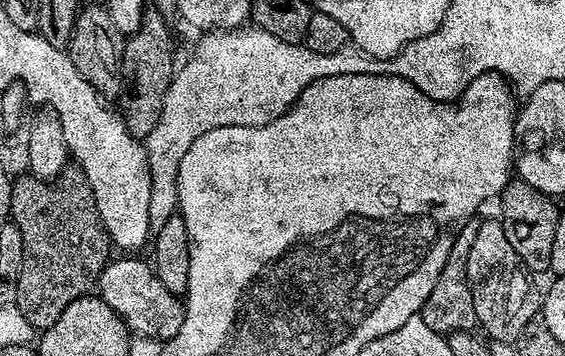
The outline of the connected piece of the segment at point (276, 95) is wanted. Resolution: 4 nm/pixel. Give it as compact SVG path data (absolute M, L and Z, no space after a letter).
M254 26L208 31L202 38L204 40L200 42L195 57L171 77L171 85L161 106L161 118L145 141L147 169L151 172L149 214L152 229L159 228L171 216L176 215L179 202L177 178L181 158L185 158L185 150L189 150L198 136L217 126L265 126L287 113L287 109L298 100L305 86L317 82L317 78L329 78L333 74L365 74L369 71L368 65L363 64L363 53L354 46L342 48L333 54L317 54L309 50L306 43L281 42L281 38L273 38L273 34Z

